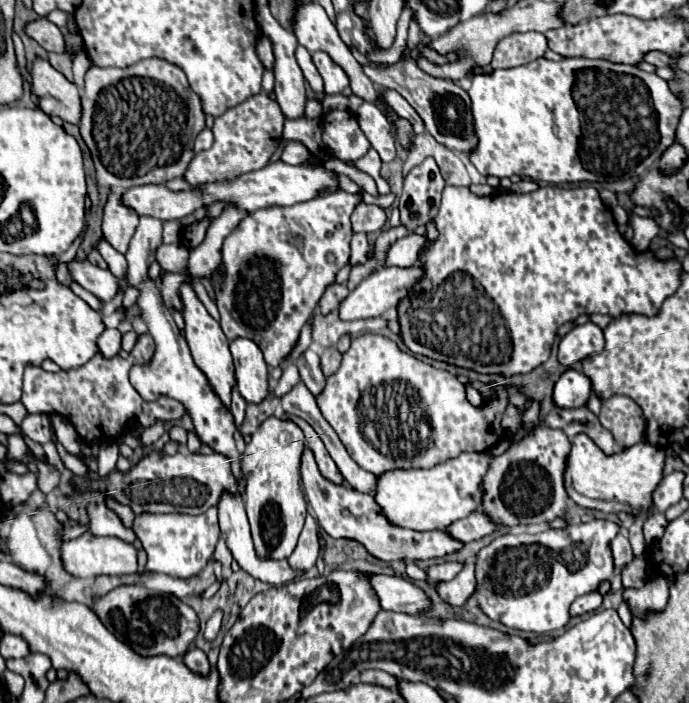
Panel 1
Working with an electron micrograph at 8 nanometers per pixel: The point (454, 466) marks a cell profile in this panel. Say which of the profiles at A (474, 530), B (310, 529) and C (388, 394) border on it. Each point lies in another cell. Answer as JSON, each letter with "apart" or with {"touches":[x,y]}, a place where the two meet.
{"A":{"touches":[459,519]},"B":"apart","C":{"touches":[432,465]}}

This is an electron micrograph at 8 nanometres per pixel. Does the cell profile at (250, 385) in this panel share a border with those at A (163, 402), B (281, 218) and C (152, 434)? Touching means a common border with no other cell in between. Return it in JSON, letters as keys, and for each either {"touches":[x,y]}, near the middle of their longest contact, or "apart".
{"A":"apart","B":{"touches":[255,343]},"C":"apart"}

